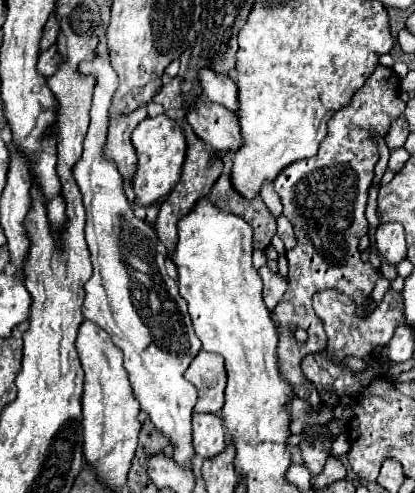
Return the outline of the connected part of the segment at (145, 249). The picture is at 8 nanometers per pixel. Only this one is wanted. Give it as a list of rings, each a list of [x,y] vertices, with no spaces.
[[[97,49],[93,59],[79,63],[79,73],[95,77],[91,125],[83,143],[83,155],[73,167],[73,177],[87,211],[85,239],[93,263],[93,275],[85,283],[83,317],[107,331],[123,351],[133,393],[141,409],[173,445],[173,459],[179,465],[193,463],[191,413],[197,403],[197,391],[183,373],[201,351],[201,341],[191,327],[187,303],[179,295],[177,281],[167,273],[167,251],[161,247],[157,231],[145,219],[135,217],[125,197],[119,169],[113,159],[105,157],[109,107],[117,89],[117,75],[109,65],[107,51]]]

